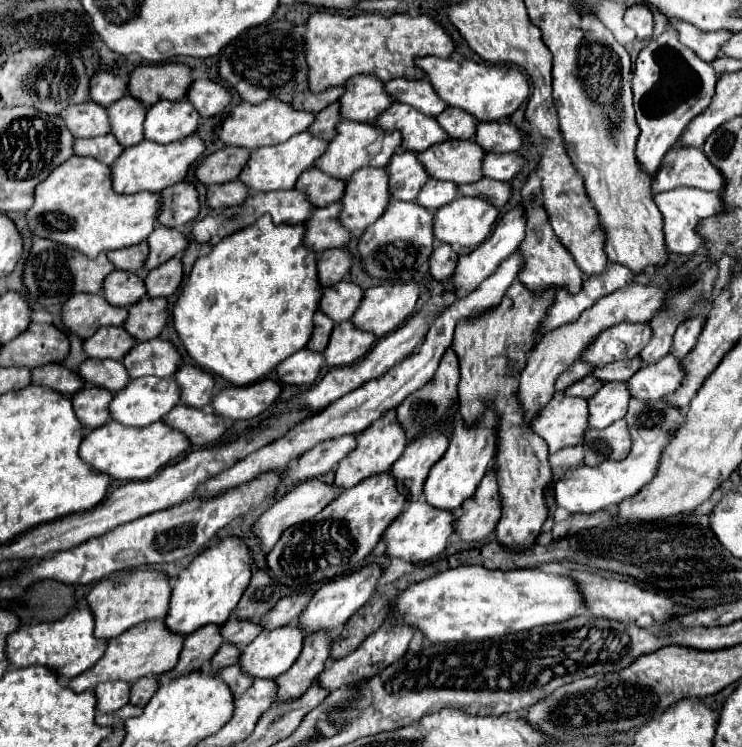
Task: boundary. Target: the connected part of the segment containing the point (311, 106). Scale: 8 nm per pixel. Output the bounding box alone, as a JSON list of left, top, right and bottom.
[292,87,344,113]

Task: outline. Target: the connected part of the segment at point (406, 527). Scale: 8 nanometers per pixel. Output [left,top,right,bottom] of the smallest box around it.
[382,501,454,565]

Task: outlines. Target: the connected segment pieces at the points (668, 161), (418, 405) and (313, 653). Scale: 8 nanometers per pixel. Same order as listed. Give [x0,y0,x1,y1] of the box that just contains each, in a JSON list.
[[652,147,724,193],[396,349,458,443],[276,633,330,701]]

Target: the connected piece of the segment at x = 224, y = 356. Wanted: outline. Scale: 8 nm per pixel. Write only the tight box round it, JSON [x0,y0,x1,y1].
[174,217,324,385]

